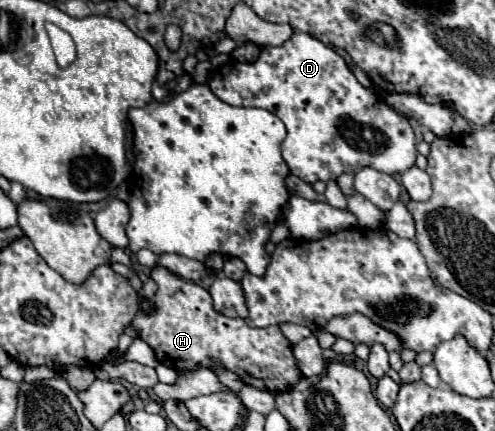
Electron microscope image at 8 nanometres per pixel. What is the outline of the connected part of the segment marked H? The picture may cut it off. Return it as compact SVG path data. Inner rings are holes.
M161 266L153 268L151 278L159 286L157 294L151 298L157 310L145 318L133 318L131 326L137 330L137 336L153 348L153 352L163 352L169 358L165 360L167 364L181 372L223 366L237 374L243 384L267 392L285 392L299 384L303 376L297 368L293 346L279 326L251 328L243 318L225 318L223 314L217 314L205 288L177 278L175 274L169 274L169 270L161 270Z

